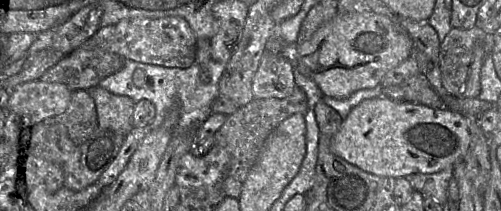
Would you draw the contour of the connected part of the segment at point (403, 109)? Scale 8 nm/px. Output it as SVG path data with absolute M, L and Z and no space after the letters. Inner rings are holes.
M380 96L365 99L351 109L332 138L331 152L365 172L377 176L405 178L416 173L439 172L464 159L470 145L470 133L465 116L448 108L431 108L425 105L394 101Z

